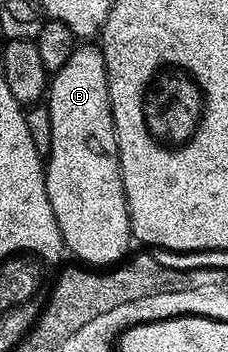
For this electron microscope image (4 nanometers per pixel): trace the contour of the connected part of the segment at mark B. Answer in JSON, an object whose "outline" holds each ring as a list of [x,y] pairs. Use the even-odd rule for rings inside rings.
{"outline":[[[77,45],[70,60],[66,60],[62,68],[54,71],[46,91],[46,105],[50,124],[53,125],[53,140],[46,157],[44,183],[50,196],[50,208],[54,208],[54,220],[58,220],[58,228],[64,237],[67,253],[81,258],[76,260],[92,268],[111,267],[129,253],[128,242],[133,241],[133,236],[132,226],[128,222],[128,201],[120,175],[112,105],[108,99],[108,73],[104,67],[104,51],[99,45]]]}

